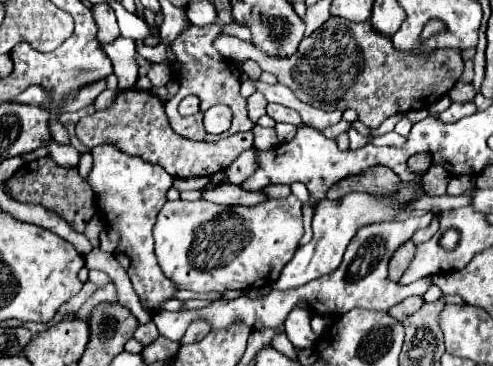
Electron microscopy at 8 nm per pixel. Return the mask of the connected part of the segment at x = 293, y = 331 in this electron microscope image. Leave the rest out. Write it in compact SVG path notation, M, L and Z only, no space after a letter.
M303 307L291 309L291 313L285 319L285 331L287 331L289 341L301 349L313 347L317 341L317 335L311 329L311 313Z

